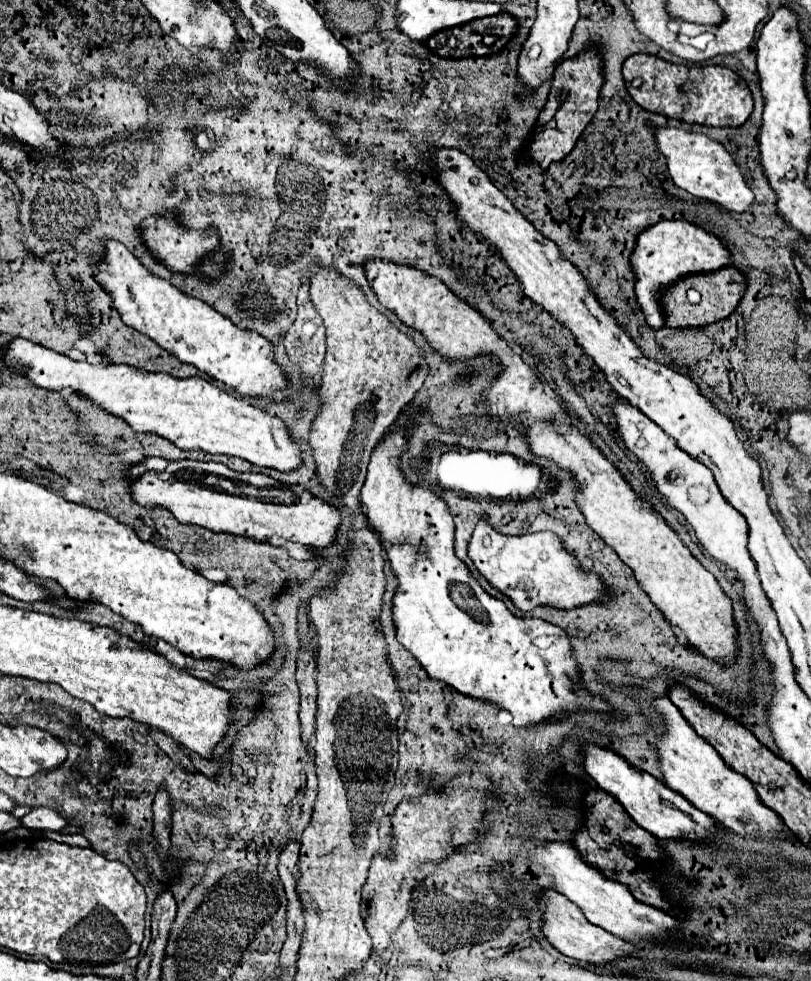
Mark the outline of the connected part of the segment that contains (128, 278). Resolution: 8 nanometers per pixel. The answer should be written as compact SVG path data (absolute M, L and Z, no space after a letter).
M108 242L108 252L94 276L104 290L112 294L122 320L172 352L180 362L196 366L210 378L232 386L242 396L264 396L272 402L282 402L286 398L284 368L272 360L274 346L266 338L256 330L234 326L206 302L186 296L168 280L154 276L120 242Z

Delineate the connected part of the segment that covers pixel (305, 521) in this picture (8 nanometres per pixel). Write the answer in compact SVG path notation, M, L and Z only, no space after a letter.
M170 460L164 472L144 472L130 480L130 496L144 508L166 508L180 524L202 526L264 542L272 536L322 548L332 544L340 514L314 498L302 486L282 484L266 474L232 472L224 464L198 460Z

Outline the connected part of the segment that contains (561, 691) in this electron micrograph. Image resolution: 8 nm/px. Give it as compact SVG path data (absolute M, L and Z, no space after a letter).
M390 432L372 452L360 502L386 552L396 576L392 618L398 642L436 680L442 680L462 694L498 704L512 714L514 726L536 724L570 710L604 710L600 698L592 698L580 686L578 664L572 658L568 636L558 626L540 618L514 616L500 598L490 596L470 574L468 566L454 554L454 522L448 506L430 490L406 482L400 474L398 456L406 448L404 432Z

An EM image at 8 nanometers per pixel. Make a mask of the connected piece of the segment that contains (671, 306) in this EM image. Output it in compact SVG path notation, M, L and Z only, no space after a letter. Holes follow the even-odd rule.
M732 266L720 268L716 272L706 272L706 274L690 274L686 278L680 278L678 282L670 284L668 288L662 290L660 296L660 306L664 310L666 326L670 328L688 328L688 326L706 326L716 320L726 318L732 314L736 308L736 302L740 300L740 294L744 294L744 278L740 278L738 270L732 270ZM694 288L700 292L700 302L692 304L686 296L686 290Z

